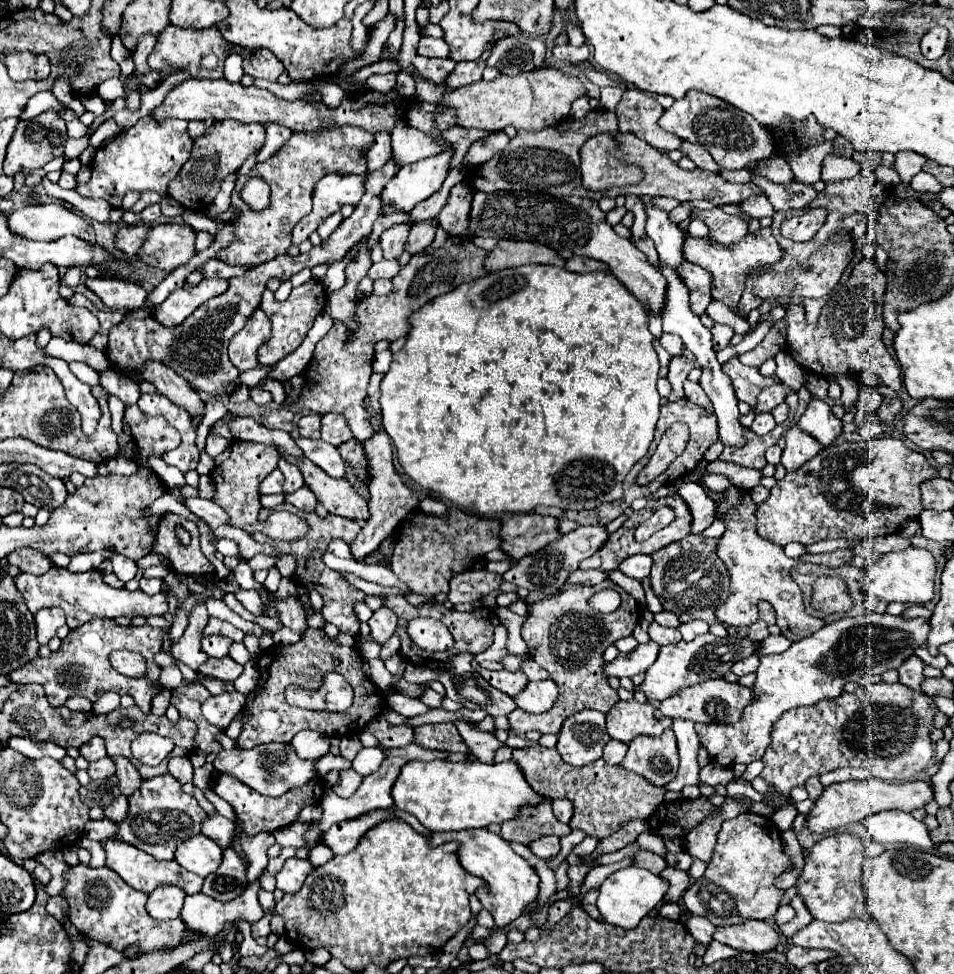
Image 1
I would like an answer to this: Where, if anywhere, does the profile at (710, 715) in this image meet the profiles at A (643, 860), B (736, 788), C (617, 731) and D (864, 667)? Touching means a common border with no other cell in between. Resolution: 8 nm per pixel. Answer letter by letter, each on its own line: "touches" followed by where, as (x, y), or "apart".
A: apart
B: apart
C: touches (658, 715)
D: touches (734, 721)

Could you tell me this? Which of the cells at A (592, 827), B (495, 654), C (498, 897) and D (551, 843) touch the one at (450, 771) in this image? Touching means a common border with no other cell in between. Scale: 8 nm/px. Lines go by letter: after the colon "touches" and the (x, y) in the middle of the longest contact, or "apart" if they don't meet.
A: touches (523, 773)
B: apart
C: touches (460, 829)
D: apart

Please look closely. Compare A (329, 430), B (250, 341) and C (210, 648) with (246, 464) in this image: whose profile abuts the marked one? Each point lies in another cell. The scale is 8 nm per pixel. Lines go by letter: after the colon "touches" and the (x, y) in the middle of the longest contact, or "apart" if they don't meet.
A: apart
B: apart
C: apart

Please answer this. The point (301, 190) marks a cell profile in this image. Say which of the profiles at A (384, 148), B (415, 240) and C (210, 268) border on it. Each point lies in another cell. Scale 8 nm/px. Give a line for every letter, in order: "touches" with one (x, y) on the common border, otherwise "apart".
A: touches (367, 152)
B: apart
C: touches (232, 264)

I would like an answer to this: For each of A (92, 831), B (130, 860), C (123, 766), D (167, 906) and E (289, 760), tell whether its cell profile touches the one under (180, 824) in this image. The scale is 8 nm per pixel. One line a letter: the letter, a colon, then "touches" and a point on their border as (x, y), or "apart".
A: touches (116, 831)
B: touches (142, 850)
C: touches (137, 790)
D: apart
E: apart

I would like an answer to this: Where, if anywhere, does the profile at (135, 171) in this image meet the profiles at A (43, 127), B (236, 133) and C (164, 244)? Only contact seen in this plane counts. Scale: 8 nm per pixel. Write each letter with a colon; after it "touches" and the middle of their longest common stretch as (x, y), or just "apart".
A: apart
B: touches (181, 168)
C: apart

